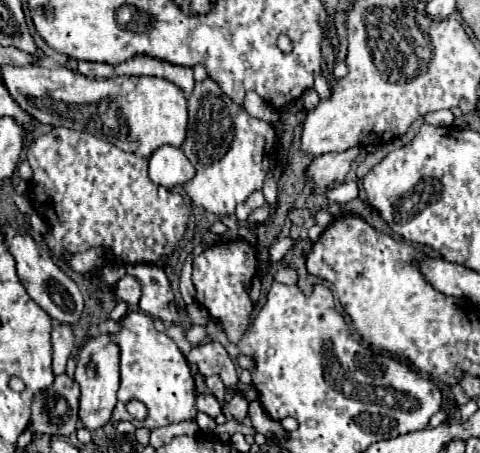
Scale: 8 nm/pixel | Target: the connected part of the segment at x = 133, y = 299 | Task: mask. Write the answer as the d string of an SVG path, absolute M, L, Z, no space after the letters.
M124 275L118 283L116 283L116 289L114 289L114 295L126 303L138 303L140 295L142 295L142 289L140 289L140 283L130 277L130 275Z

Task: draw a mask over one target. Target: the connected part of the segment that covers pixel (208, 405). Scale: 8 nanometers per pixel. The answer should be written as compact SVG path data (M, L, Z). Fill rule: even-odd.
M196 395L196 409L210 415L210 417L218 417L222 413L220 403L212 397L212 395Z

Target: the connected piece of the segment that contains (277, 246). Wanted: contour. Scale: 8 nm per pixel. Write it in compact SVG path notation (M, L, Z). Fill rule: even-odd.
M284 237L284 239L274 241L272 247L270 247L270 259L272 261L280 261L294 245L296 245L296 239L292 239L292 237Z

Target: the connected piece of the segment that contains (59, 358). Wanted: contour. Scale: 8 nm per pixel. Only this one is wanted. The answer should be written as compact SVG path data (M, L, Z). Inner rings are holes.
M54 325L52 329L52 371L62 375L66 371L66 361L74 347L74 335L70 325Z

